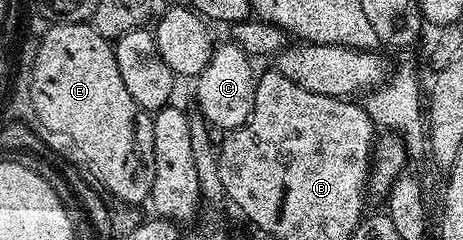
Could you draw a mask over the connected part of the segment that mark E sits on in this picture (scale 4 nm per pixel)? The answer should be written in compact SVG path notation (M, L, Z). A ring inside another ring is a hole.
M57 22L49 26L38 46L39 51L30 63L35 70L34 100L35 107L38 107L38 125L48 135L65 144L70 153L84 154L90 177L108 195L116 194L120 198L118 201L123 204L146 203L150 183L145 181L145 175L149 166L143 163L143 154L135 139L137 107L133 96L129 96L129 88L125 88L125 80L121 80L121 68L117 68L112 43L101 37L94 26L87 22Z

